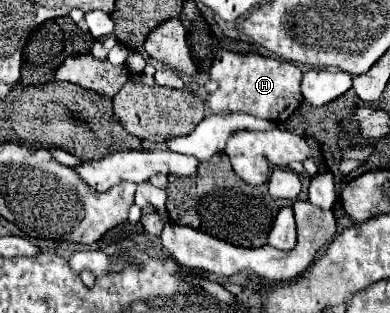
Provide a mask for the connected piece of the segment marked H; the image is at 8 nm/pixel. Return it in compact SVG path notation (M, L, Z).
M219 50L209 76L219 84L219 90L207 96L207 106L213 114L245 112L271 122L285 122L303 100L303 72L299 66L285 60L275 60L261 54L237 54L229 50Z

